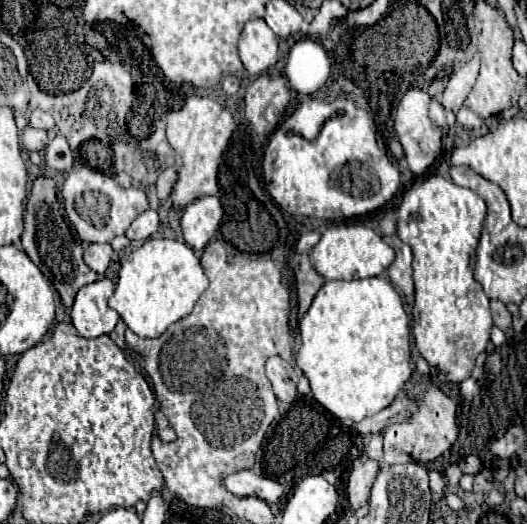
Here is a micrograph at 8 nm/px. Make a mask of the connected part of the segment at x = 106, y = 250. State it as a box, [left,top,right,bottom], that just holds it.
[84,243,112,277]

